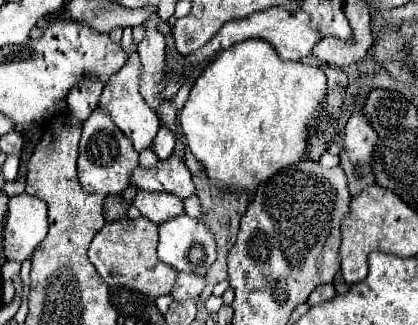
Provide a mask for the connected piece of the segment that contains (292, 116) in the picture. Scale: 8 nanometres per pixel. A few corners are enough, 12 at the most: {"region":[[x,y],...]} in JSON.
{"region":[[224,49],[180,113],[212,183],[304,157],[324,71]]}

